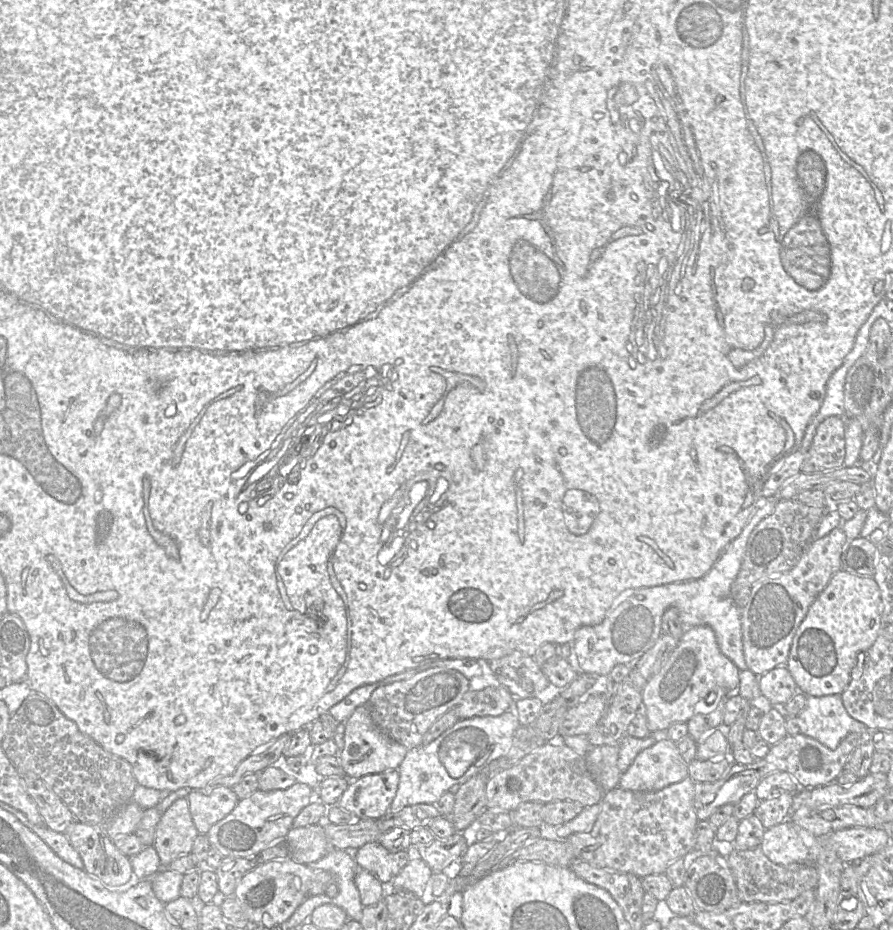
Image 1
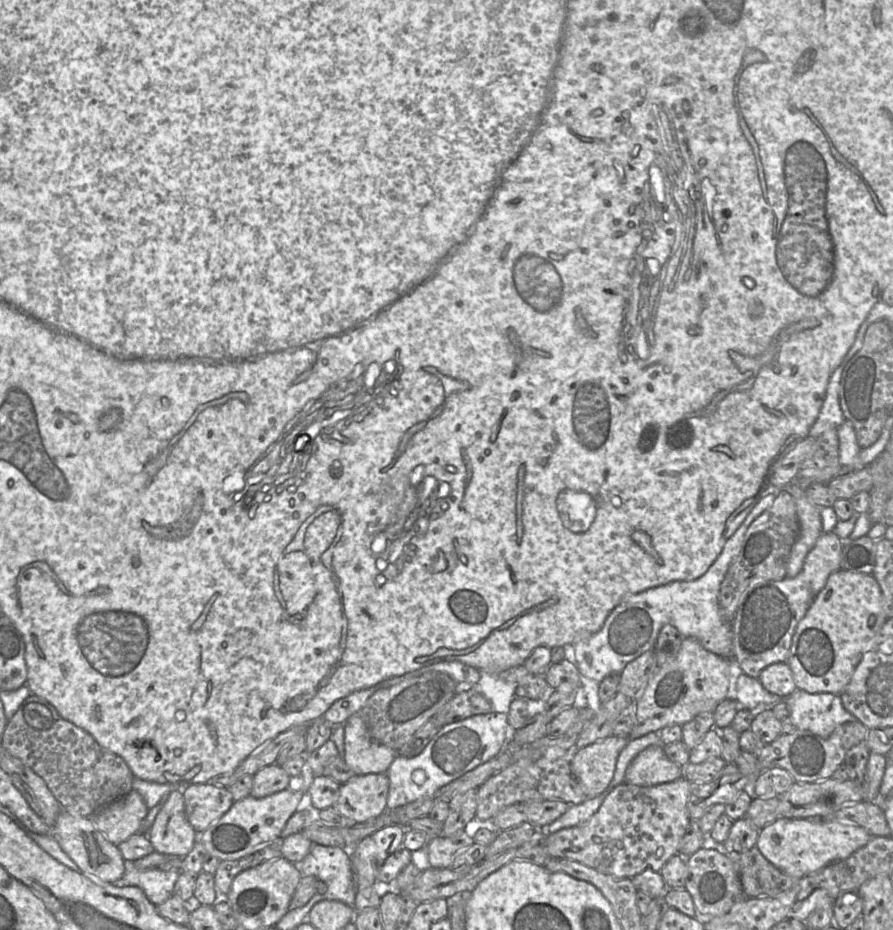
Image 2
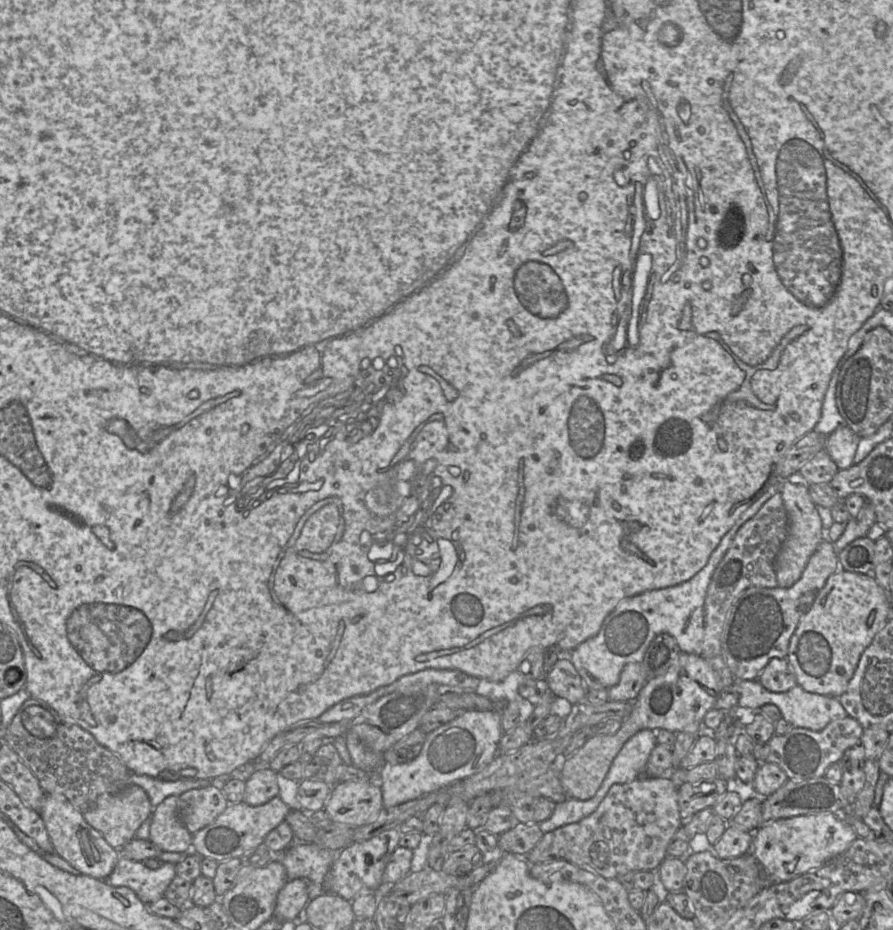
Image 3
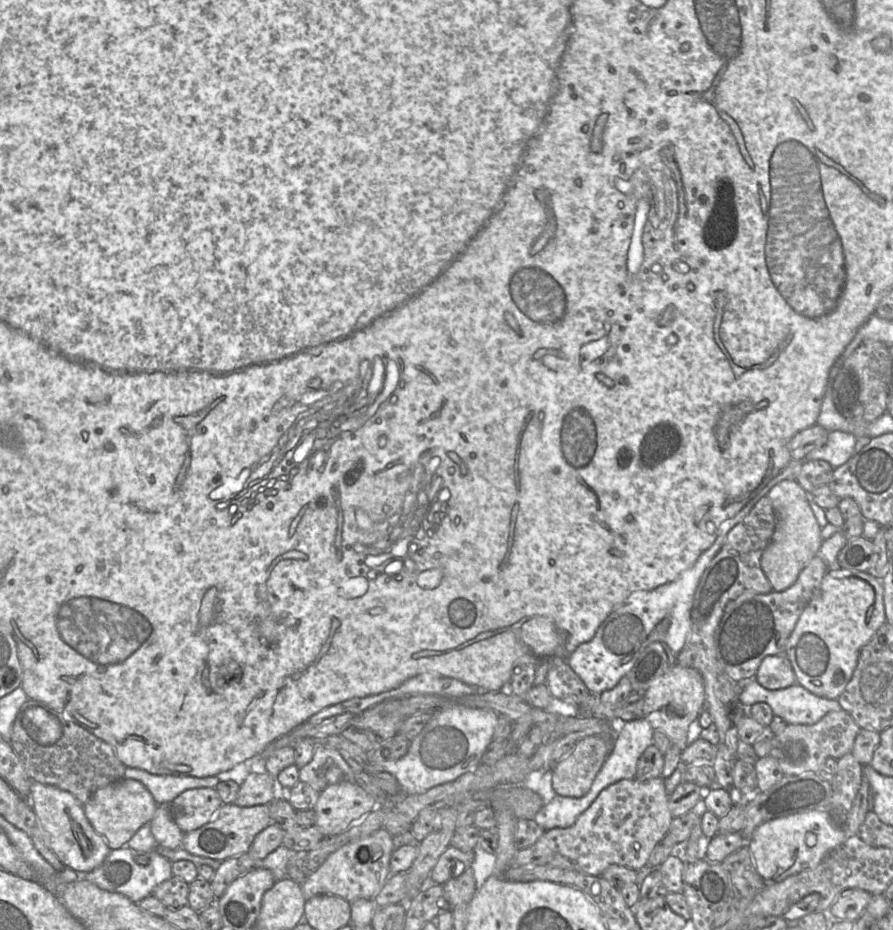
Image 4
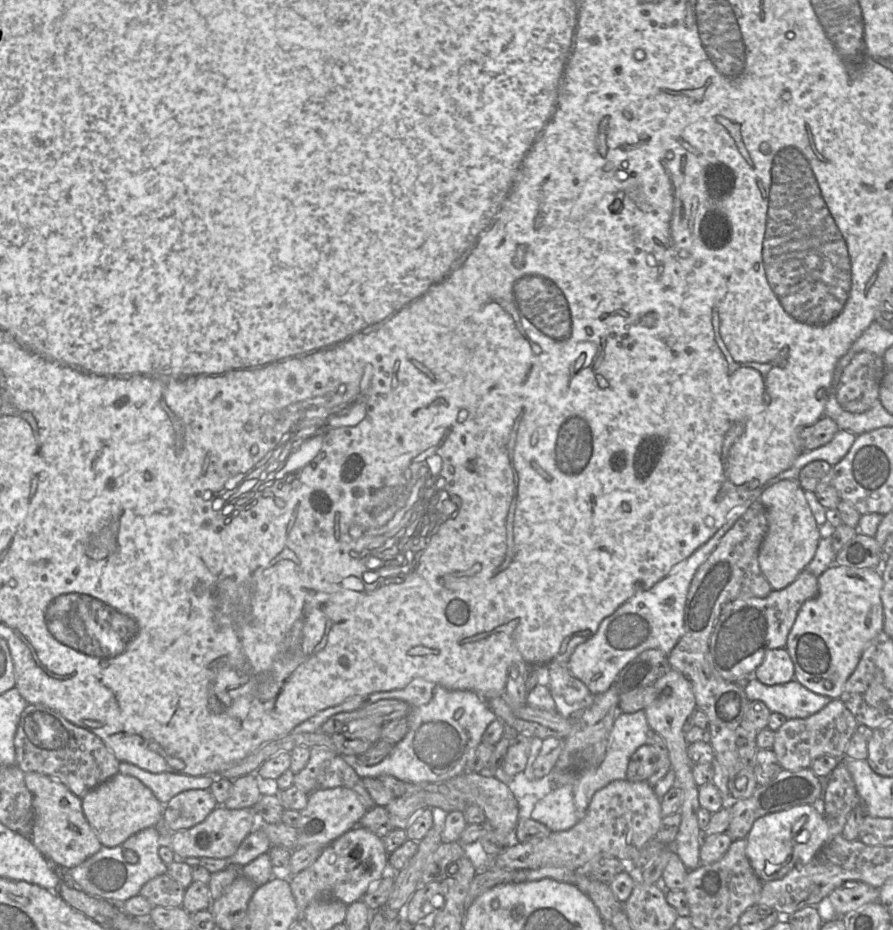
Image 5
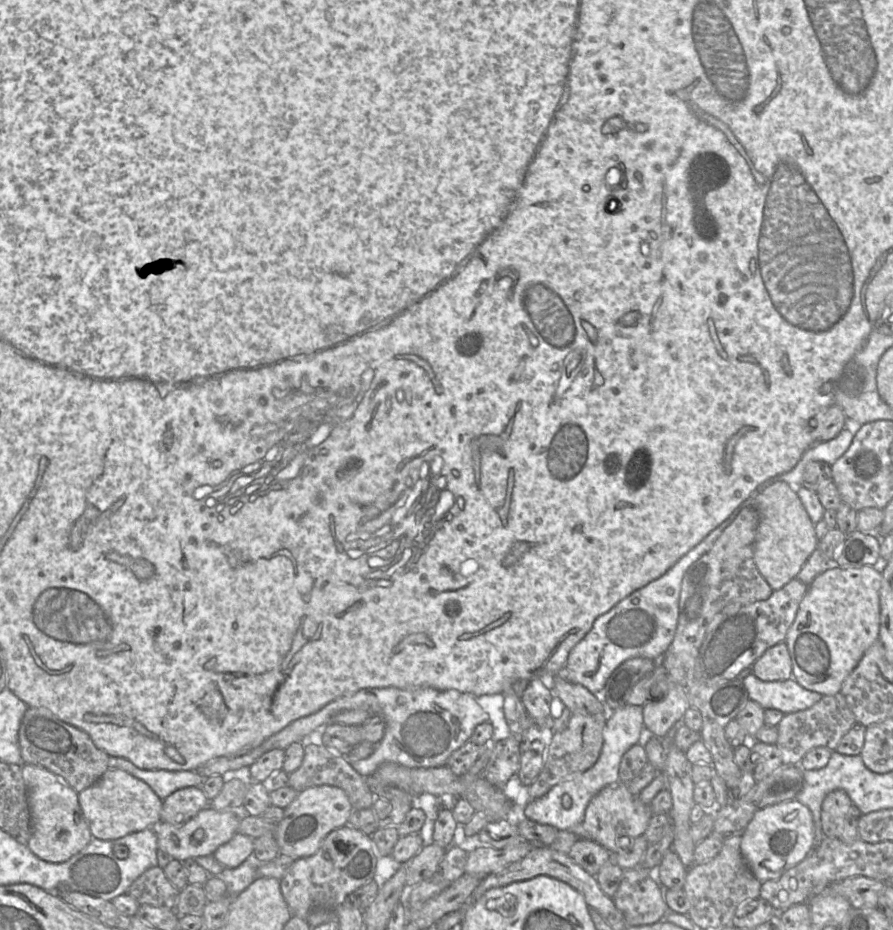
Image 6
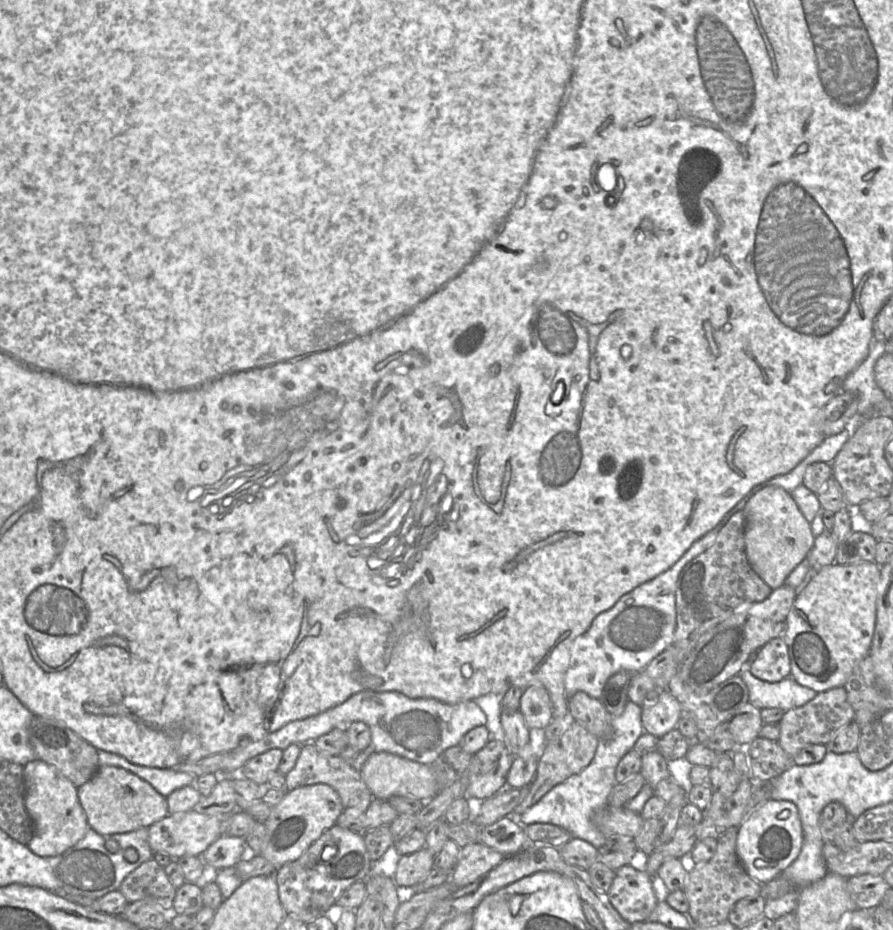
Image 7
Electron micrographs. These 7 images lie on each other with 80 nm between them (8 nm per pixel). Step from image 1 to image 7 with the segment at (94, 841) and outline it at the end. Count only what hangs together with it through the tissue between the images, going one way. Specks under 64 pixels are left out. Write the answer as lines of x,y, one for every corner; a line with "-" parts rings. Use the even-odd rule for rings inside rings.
33,760
23,766
25,808
33,822
33,837
27,844
40,857
57,856
78,843
90,828
80,804
77,787
55,767

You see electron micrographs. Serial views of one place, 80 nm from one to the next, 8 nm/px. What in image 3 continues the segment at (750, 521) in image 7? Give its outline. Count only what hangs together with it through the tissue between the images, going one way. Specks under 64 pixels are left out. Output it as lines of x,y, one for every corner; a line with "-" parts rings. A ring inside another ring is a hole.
792,475
784,482
779,482
781,494
789,518
787,537
776,557
774,569
779,587
788,588
796,583
802,575
811,555
819,544
826,539
826,531
816,505
812,501
808,485
800,480
800,475

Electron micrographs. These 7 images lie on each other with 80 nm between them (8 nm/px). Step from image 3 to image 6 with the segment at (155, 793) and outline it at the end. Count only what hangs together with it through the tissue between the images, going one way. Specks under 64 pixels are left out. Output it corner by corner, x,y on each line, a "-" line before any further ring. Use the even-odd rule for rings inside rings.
110,756
108,765
109,768
122,769
144,781
162,800
182,788
201,786
207,778
195,771
143,770
121,757

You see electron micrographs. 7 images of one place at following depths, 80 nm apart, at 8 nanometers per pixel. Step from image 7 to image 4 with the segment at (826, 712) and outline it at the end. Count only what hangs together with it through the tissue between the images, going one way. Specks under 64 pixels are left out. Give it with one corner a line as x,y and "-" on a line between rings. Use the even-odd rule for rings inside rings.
845,710
831,711
812,725
788,724
780,734
772,737
770,755
778,761
784,775
799,775
808,771
817,773
828,758
838,760
851,752
860,729

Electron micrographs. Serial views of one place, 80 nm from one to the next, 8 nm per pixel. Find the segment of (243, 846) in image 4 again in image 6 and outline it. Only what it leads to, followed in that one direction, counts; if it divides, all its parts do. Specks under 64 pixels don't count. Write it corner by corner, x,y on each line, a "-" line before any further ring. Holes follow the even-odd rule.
207,806
182,825
161,821
151,828
157,835
158,849
167,852
174,859
184,861
189,858
213,855
219,846
230,841
237,833
242,815
244,813
217,811

